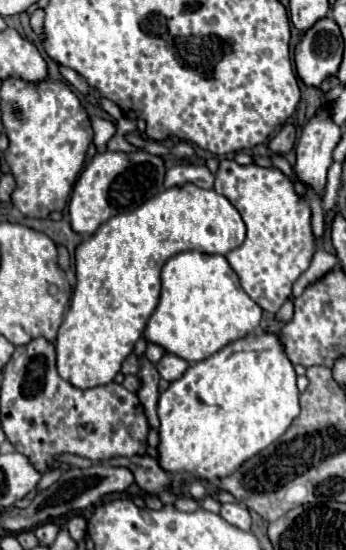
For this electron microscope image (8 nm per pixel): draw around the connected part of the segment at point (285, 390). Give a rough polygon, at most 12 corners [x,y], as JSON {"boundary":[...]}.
{"boundary":[[250,333],[158,399],[160,465],[230,475],[300,415],[280,337]]}

